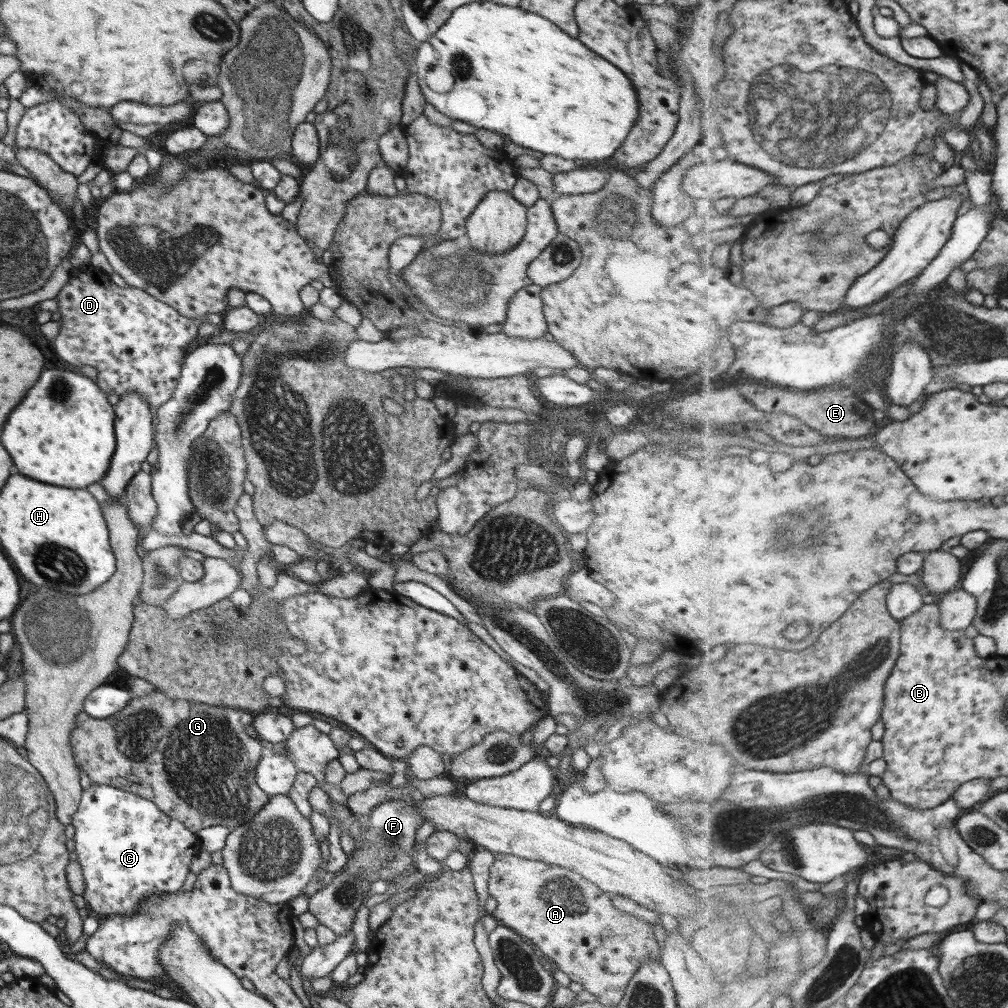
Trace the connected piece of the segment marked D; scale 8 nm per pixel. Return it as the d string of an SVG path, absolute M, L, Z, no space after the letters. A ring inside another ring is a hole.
M95 268L91 272L80 272L70 280L57 294L58 313L61 314L60 334L53 339L54 350L58 356L75 367L93 366L98 370L96 384L106 393L114 391L120 397L128 393L140 393L149 400L153 416L157 408L164 404L175 391L180 378L180 367L188 354L190 344L198 335L198 329L204 322L224 329L224 314L206 315L200 319L181 316L174 308L156 300L141 288L120 287L110 276Z

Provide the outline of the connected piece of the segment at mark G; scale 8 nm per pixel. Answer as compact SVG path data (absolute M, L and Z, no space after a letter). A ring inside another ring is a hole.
M154 690L151 694L143 698L131 698L130 703L126 705L120 712L106 719L91 719L86 712L80 712L77 716L77 725L72 730L70 736L71 749L74 760L79 770L83 770L88 774L92 784L94 785L111 785L124 792L130 792L136 796L143 797L145 800L151 801L164 814L179 820L192 833L196 833L203 828L209 826L229 826L234 829L244 823L250 822L255 814L269 802L269 796L266 795L257 785L255 781L255 770L257 764L266 751L256 738L249 736L245 728L252 724L255 713L242 709L230 709L230 707L216 707L213 705L198 703L195 701L170 699L160 690Z

